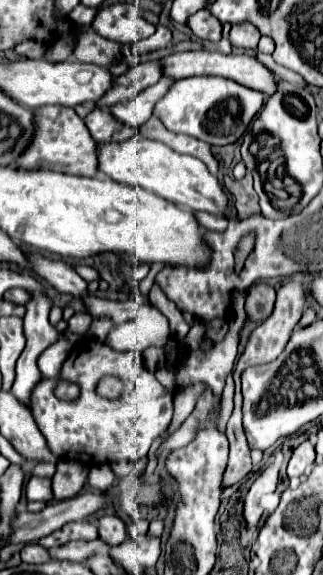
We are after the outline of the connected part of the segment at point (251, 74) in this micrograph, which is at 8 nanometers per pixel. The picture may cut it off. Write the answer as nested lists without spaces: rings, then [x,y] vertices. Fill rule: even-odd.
[[[196,50],[196,52],[178,52],[178,54],[170,54],[166,58],[160,60],[160,68],[162,68],[162,76],[168,76],[172,80],[182,80],[182,78],[190,78],[190,76],[224,76],[228,80],[234,80],[238,84],[250,86],[252,90],[260,90],[264,96],[270,96],[276,92],[276,78],[274,74],[260,64],[256,58],[246,56],[246,54],[222,54],[216,50]]]

